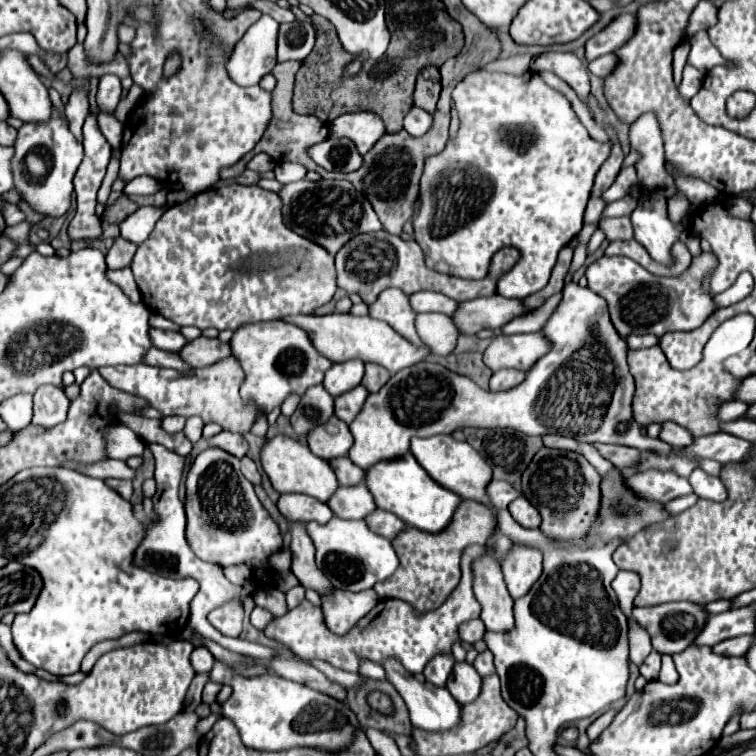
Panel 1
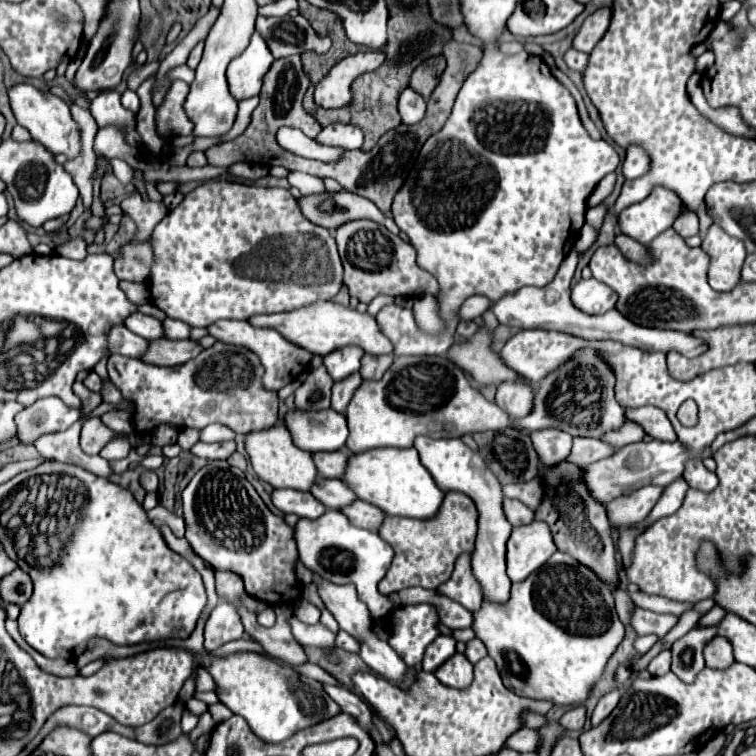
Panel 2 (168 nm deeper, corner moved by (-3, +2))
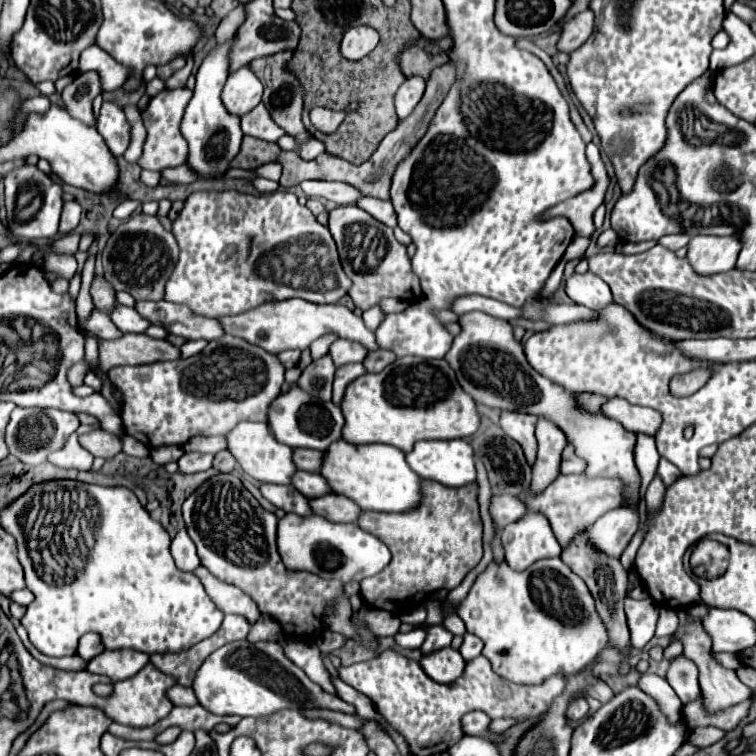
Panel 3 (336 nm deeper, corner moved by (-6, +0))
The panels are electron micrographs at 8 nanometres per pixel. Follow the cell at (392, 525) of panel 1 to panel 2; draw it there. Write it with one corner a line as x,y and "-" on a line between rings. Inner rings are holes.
355,501
355,505
349,505
347,509
341,509
341,511
349,517
353,525
359,525
369,531
379,531
379,527
383,525
383,519
387,517
381,509
365,501

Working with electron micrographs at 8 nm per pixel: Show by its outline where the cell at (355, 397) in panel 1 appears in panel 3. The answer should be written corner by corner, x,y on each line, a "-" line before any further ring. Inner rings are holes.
350,363
350,365
342,365
336,369
336,377
334,377
334,393
332,393
332,401
336,405
340,405
344,389
360,375
364,375
366,369
362,363

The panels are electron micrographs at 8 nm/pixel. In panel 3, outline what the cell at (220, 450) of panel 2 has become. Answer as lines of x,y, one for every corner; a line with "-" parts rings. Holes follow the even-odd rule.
184,453
180,459
178,459
178,471
182,475
192,475
192,473
200,473
200,471
206,471
212,467
212,459
214,455
208,455
208,453

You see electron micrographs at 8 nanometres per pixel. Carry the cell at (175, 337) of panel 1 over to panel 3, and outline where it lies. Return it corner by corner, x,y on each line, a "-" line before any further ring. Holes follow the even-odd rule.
118,305
110,313
112,323
122,331
122,333
144,333
144,329
150,325
146,319
142,319
134,307
124,307

